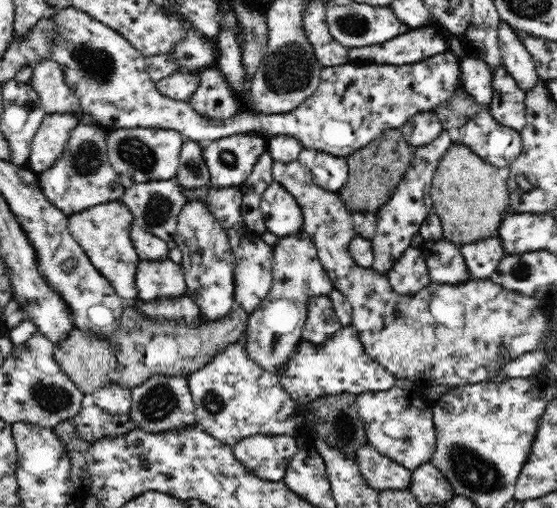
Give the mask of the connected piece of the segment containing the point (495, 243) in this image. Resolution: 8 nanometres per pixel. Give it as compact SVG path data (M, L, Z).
M497 236L459 247L472 280L490 280L504 257L503 247L502 240Z

